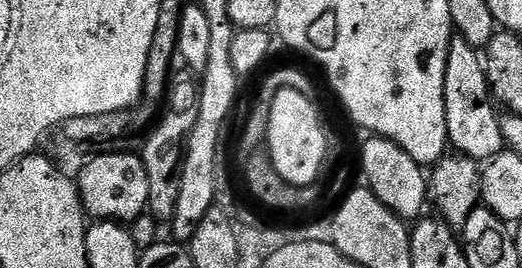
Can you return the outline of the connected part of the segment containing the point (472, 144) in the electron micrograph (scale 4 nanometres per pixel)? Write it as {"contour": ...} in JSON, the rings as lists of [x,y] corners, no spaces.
{"contour":[[[460,36],[452,39],[447,64],[445,65],[445,107],[447,108],[447,132],[449,146],[458,154],[465,154],[469,158],[488,160],[506,149],[501,131],[501,118],[493,111],[494,99],[489,92],[489,82],[485,79],[483,58],[474,47],[467,44]]]}

